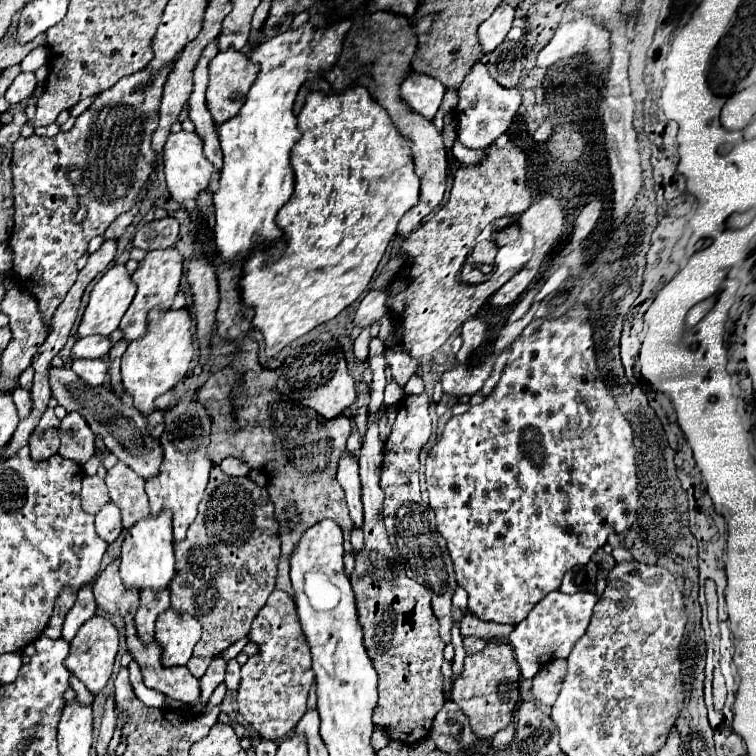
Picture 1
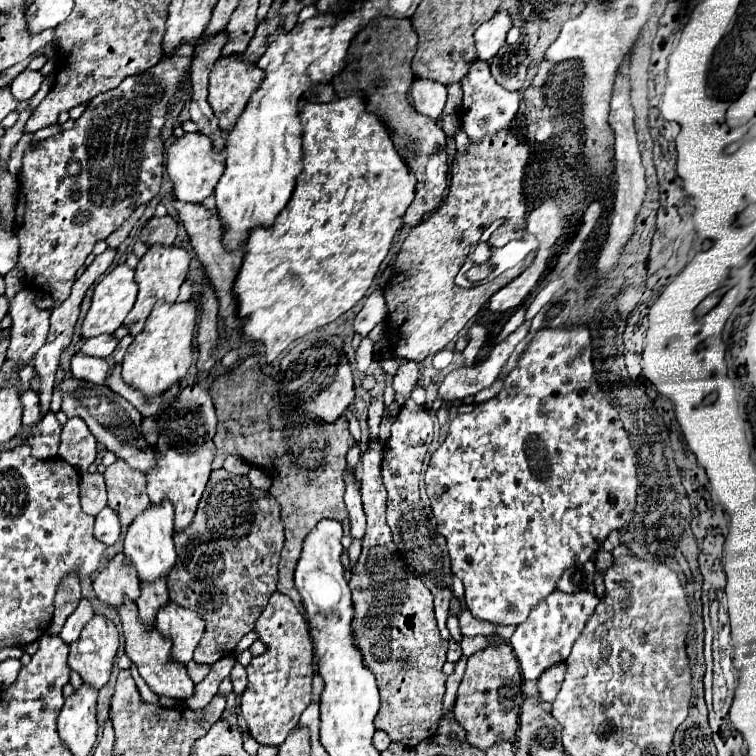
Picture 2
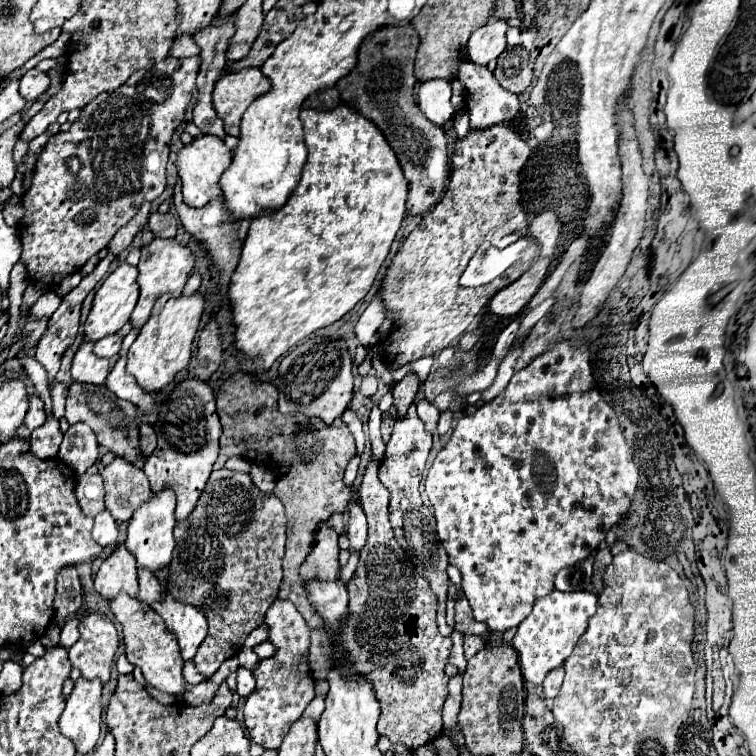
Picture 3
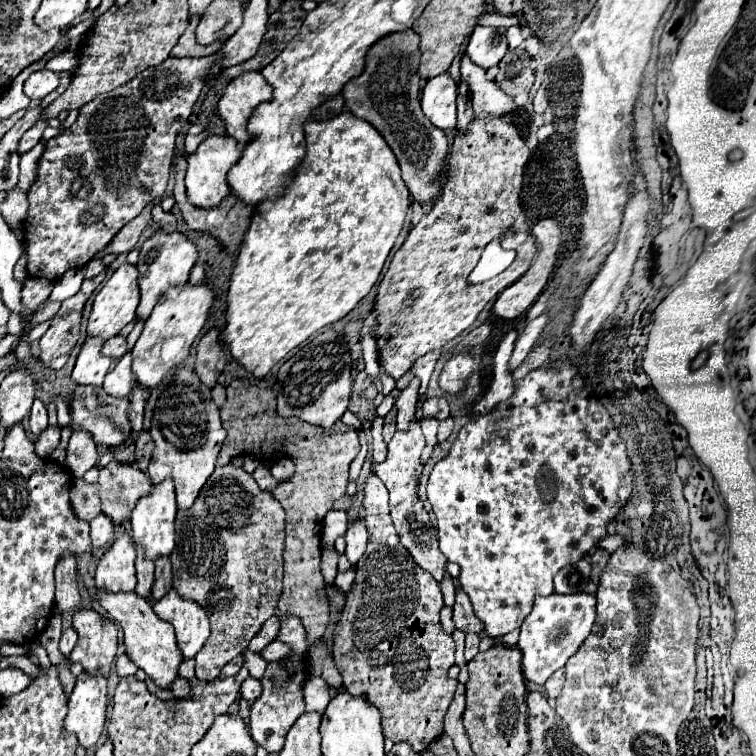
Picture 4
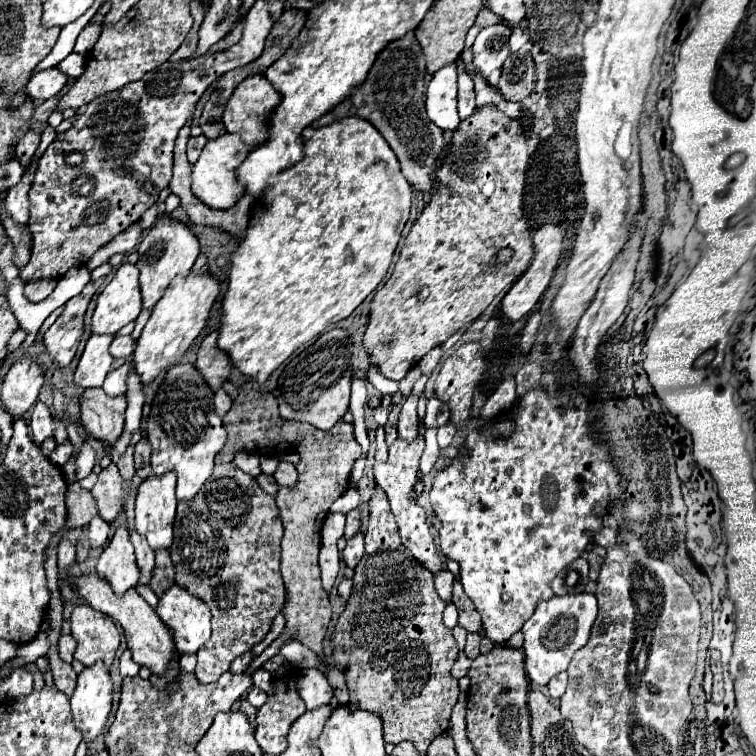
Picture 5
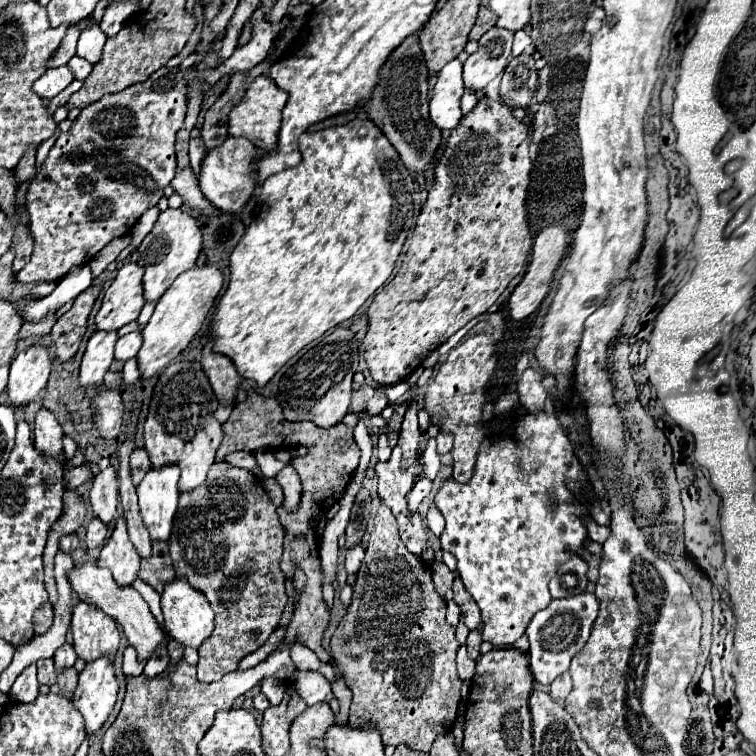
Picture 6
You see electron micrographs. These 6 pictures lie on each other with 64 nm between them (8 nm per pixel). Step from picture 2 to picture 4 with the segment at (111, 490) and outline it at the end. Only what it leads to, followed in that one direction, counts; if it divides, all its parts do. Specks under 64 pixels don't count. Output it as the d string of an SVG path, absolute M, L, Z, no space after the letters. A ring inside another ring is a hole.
M112 460L100 470L100 498L102 512L114 522L130 518L136 502L152 488L150 478L134 464L120 464Z

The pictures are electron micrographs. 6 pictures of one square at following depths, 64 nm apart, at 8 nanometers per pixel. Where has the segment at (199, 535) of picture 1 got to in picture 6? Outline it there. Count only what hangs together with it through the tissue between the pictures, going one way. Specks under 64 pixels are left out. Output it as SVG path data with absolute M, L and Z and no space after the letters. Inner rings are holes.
M228 462L212 464L206 482L204 482L200 488L192 490L192 492L184 492L184 494L180 496L178 510L176 510L176 516L174 516L174 528L172 528L172 536L170 536L170 542L168 542L168 544L170 544L172 562L174 562L174 568L176 568L176 578L184 578L184 580L190 582L192 588L200 590L200 592L208 598L208 602L212 604L212 610L214 610L214 614L216 614L216 618L214 618L216 626L214 626L212 636L210 636L208 640L204 640L204 644L198 648L198 654L200 654L200 660L198 660L198 680L200 680L200 682L214 682L214 680L220 680L224 674L234 672L236 666L238 666L238 662L240 662L246 654L258 650L258 648L268 640L268 636L276 630L278 620L280 620L280 614L282 614L282 610L284 610L284 606L286 606L286 590L284 590L286 578L284 578L284 574L282 574L282 570L280 570L282 524L280 524L280 520L278 520L276 506L274 506L274 502L268 498L268 494L266 494L264 488L262 488L262 482L260 482L254 474L250 474L250 472L242 470L242 468L236 468L236 466L228 464Z

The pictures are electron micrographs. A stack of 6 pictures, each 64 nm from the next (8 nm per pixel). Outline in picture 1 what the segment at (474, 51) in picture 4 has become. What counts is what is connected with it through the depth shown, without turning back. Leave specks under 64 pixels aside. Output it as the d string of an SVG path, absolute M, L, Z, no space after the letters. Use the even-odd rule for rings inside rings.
M502 2L488 20L484 20L478 28L478 38L480 38L480 44L484 48L484 52L492 52L508 34L508 30L512 28L512 20L516 16L516 10Z

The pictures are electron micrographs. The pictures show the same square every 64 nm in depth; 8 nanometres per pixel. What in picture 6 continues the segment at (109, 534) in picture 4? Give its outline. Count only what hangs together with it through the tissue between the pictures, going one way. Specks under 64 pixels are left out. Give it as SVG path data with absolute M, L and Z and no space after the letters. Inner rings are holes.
M92 518L92 522L88 524L88 530L86 530L86 546L88 548L98 548L106 542L106 534L108 534L108 528L102 520L96 520Z

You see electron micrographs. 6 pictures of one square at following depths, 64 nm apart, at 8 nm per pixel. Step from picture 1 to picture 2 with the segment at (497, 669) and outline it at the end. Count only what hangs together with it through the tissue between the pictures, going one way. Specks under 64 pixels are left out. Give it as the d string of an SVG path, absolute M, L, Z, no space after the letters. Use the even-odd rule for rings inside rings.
M510 644L488 646L468 658L466 674L460 682L456 704L454 704L456 720L468 732L468 744L480 750L486 750L500 736L514 740L514 734L518 728L520 706L524 702L520 686L522 686L520 666Z

